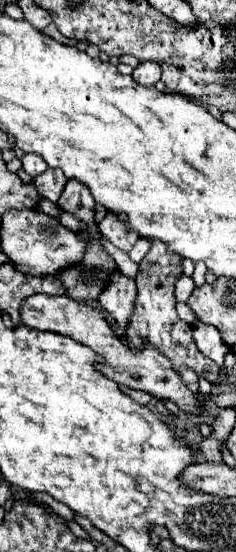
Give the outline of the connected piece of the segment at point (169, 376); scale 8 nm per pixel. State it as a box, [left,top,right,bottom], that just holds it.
[20,296,200,414]

